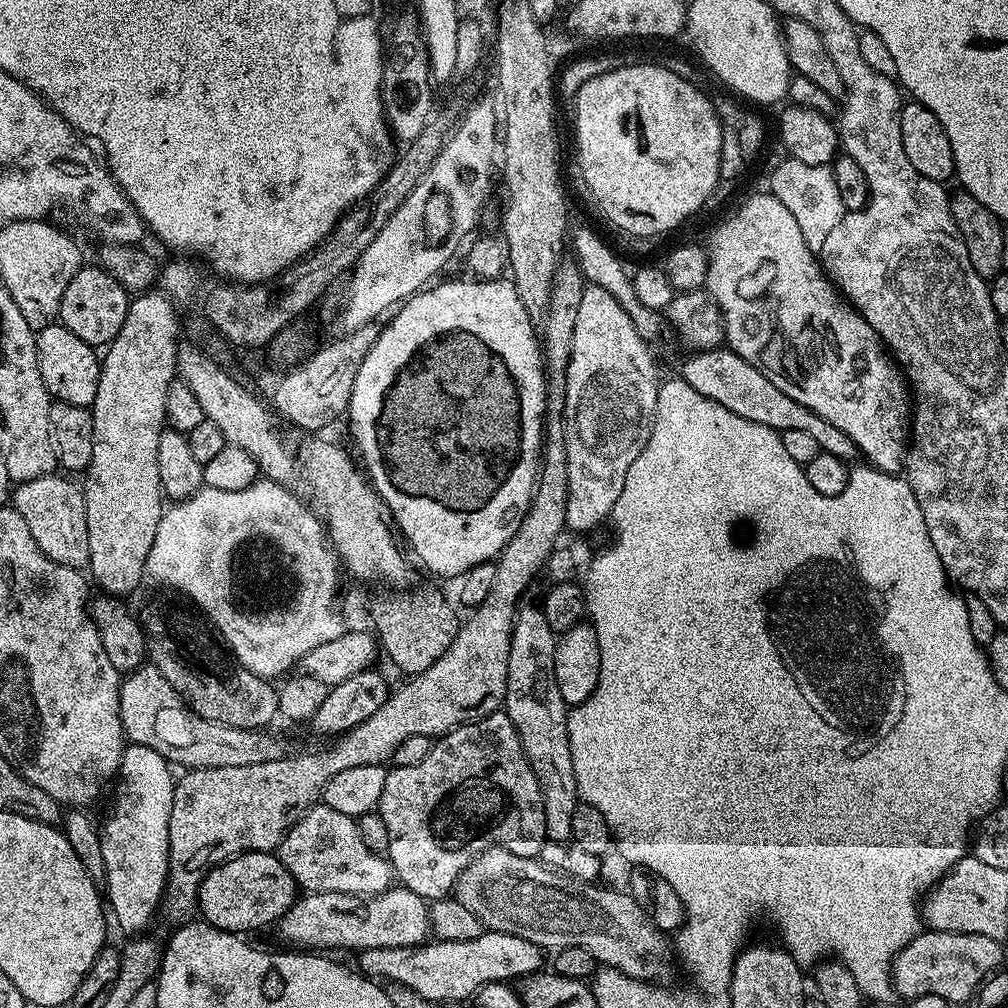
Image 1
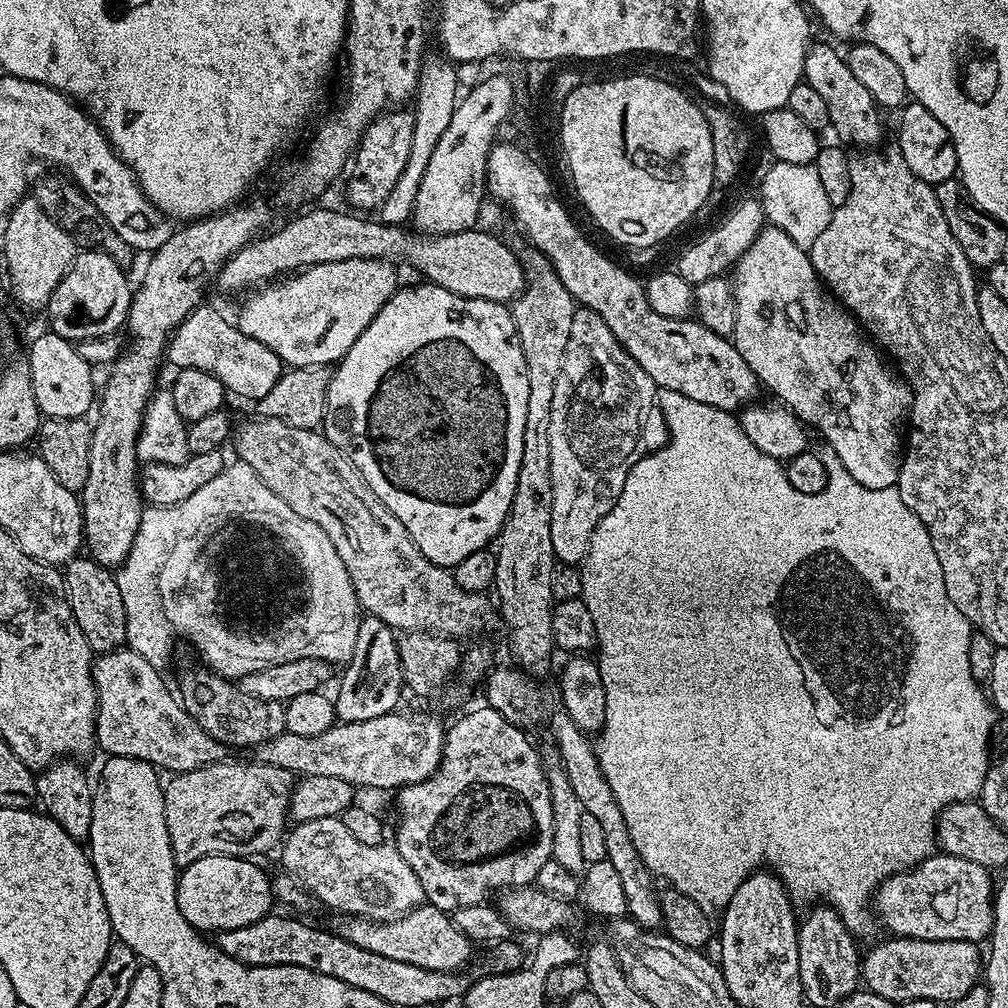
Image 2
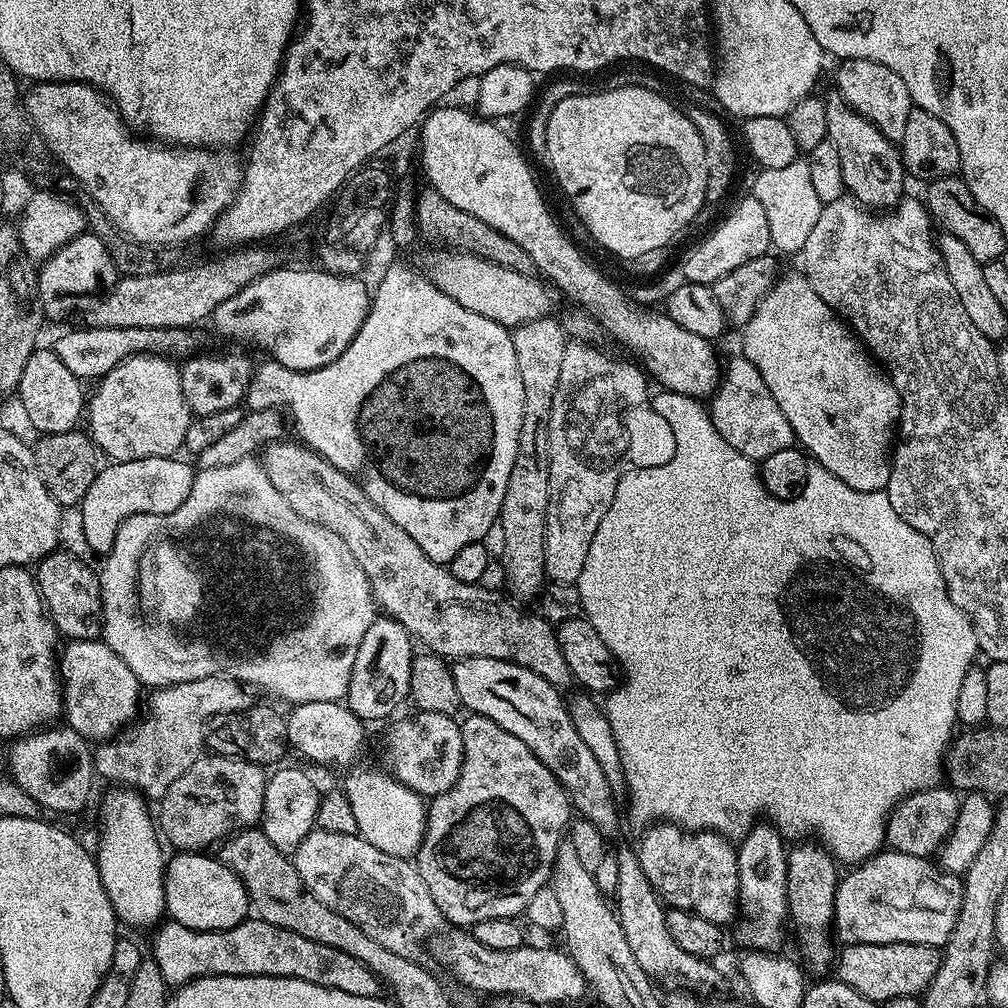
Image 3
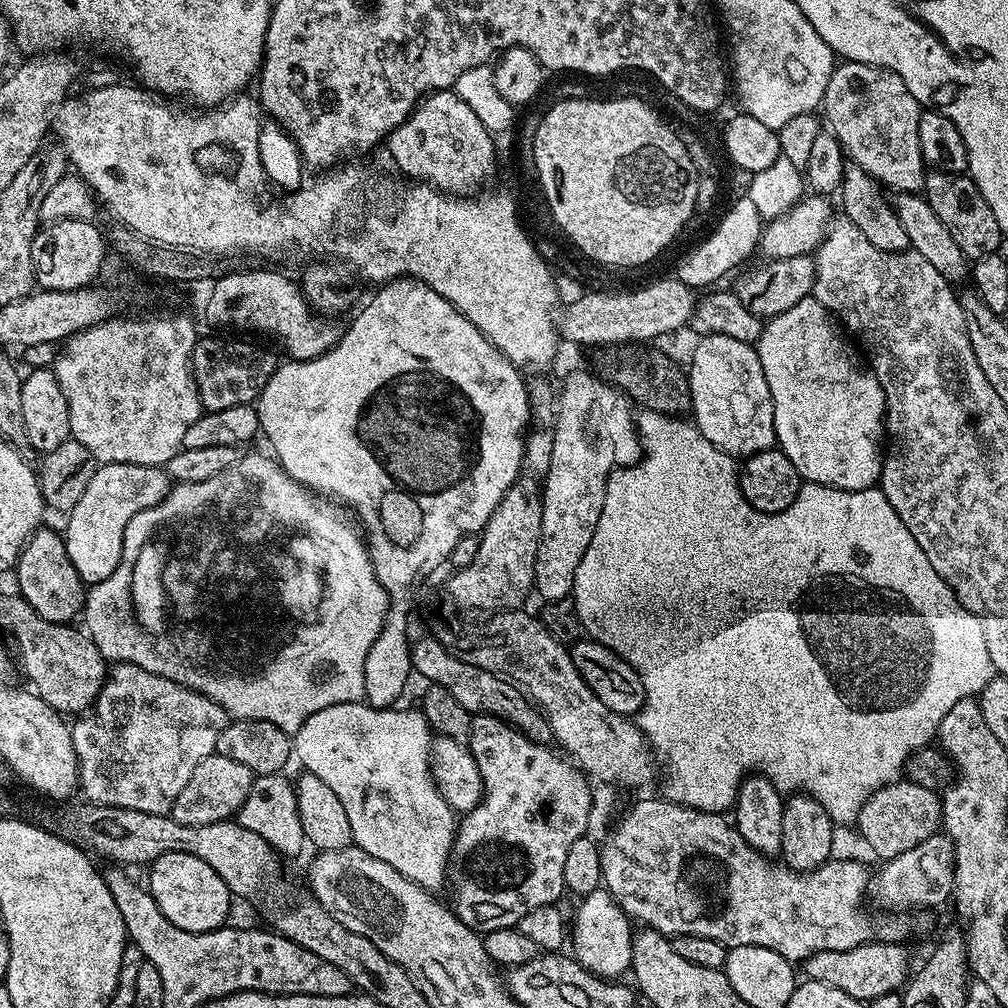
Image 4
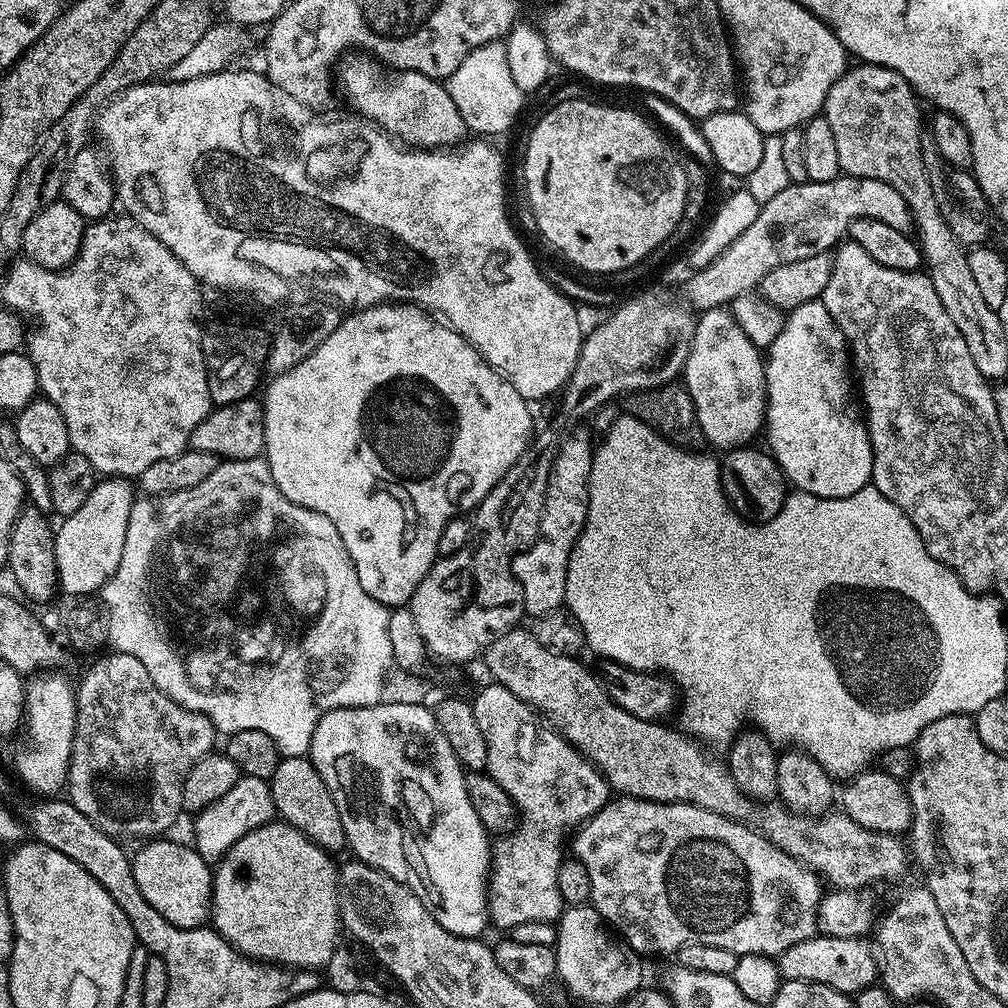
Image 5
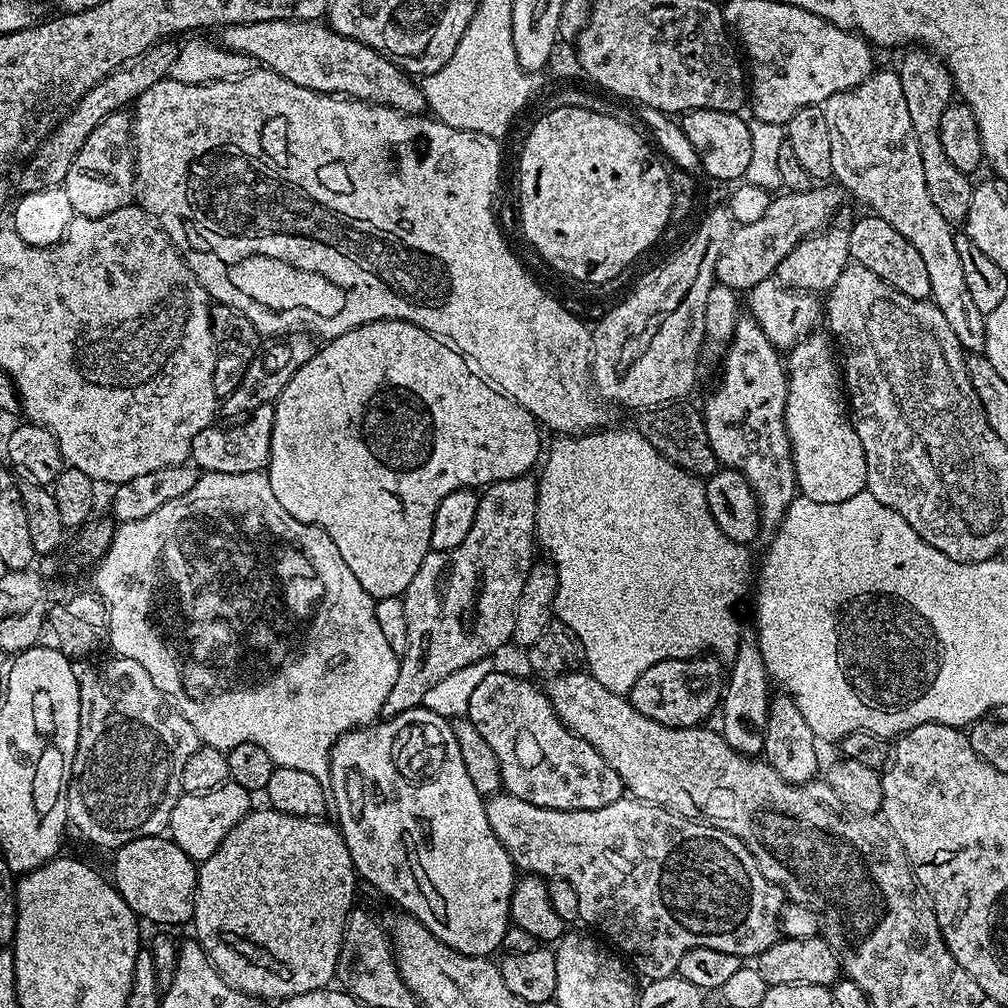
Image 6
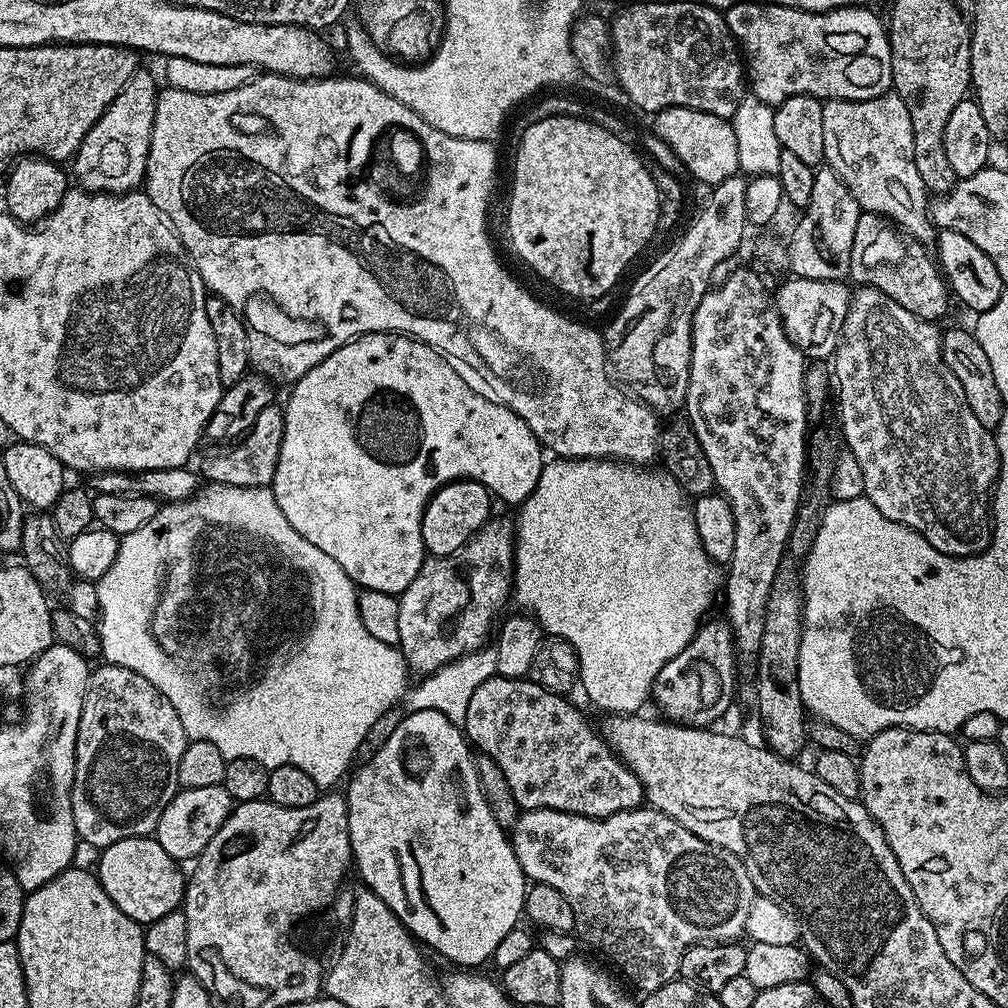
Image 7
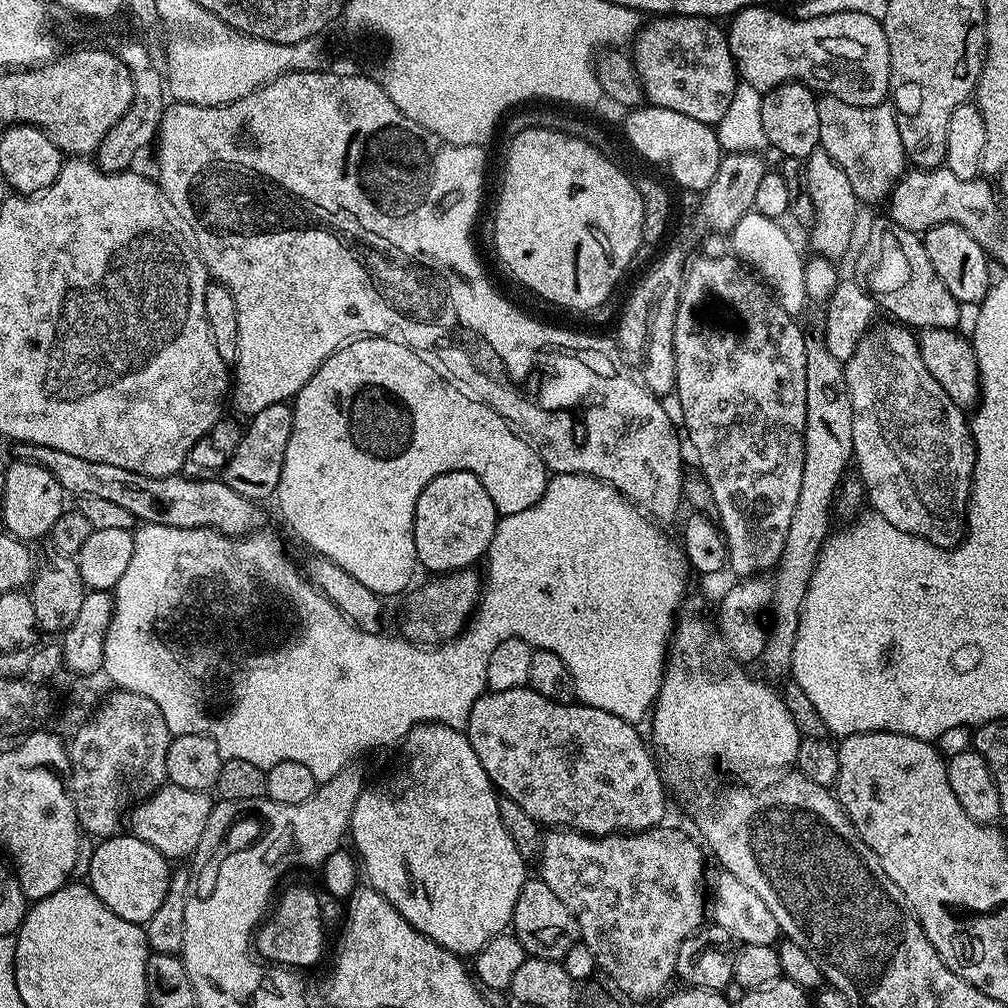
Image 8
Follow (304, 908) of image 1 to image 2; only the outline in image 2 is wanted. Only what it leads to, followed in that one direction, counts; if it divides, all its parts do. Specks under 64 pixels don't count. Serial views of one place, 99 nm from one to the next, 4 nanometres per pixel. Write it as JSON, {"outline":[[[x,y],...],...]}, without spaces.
{"outline":[[[422,903],[397,920],[367,920],[361,916],[336,914],[331,917],[331,931],[337,932],[346,942],[362,946],[362,950],[374,950],[382,958],[395,958],[398,962],[410,962],[426,970],[459,972],[472,956],[473,941],[458,930],[455,919],[449,913],[438,910],[433,904]]]}

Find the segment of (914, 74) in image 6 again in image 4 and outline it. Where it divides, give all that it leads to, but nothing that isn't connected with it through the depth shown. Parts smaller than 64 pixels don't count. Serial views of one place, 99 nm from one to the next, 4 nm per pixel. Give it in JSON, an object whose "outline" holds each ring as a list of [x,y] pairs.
{"outline":[[[932,170],[924,177],[922,192],[930,202],[934,214],[942,218],[942,226],[946,226],[946,230],[950,230],[950,235],[954,237],[954,242],[958,242],[958,250],[962,250],[969,261],[995,256],[1001,251],[1000,243],[1005,243],[1006,238],[998,226],[998,218],[994,218],[994,210],[990,210],[986,198],[982,198],[982,190],[978,190],[971,176]]]}

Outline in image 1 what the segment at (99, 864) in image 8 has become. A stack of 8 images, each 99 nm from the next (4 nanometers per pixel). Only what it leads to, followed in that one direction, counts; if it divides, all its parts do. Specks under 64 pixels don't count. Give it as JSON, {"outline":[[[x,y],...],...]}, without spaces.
{"outline":[[[244,852],[218,864],[200,883],[198,912],[223,932],[249,934],[255,928],[275,925],[298,898],[298,885],[290,870],[272,852]]]}

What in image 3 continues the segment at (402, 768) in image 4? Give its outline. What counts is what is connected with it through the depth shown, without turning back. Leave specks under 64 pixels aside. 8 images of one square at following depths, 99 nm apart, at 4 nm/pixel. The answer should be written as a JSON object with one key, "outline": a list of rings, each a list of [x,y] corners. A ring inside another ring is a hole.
{"outline":[[[339,700],[330,702],[306,702],[295,705],[291,709],[292,713],[287,713],[288,722],[288,743],[293,749],[296,748],[302,755],[313,760],[316,764],[352,764],[360,756],[360,751],[364,748],[364,728],[362,721],[348,708],[347,703]],[[356,768],[342,784],[346,798],[350,798],[350,806],[354,809],[354,818],[358,821],[358,834],[370,842],[370,846],[378,846],[382,854],[415,857],[424,837],[424,827],[428,825],[425,797],[384,772],[376,768]]]}

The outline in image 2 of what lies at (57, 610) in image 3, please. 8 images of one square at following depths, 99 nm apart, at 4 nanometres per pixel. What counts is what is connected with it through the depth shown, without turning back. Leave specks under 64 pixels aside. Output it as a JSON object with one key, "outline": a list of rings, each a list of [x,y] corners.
{"outline":[[[77,558],[68,561],[62,575],[66,599],[93,653],[114,652],[125,647],[128,643],[126,606],[122,606],[122,590],[118,590],[113,569],[91,558]]]}

